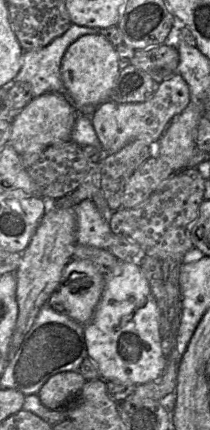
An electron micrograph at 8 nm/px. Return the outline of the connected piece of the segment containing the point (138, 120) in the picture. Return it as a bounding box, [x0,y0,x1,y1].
[91,73,191,154]

